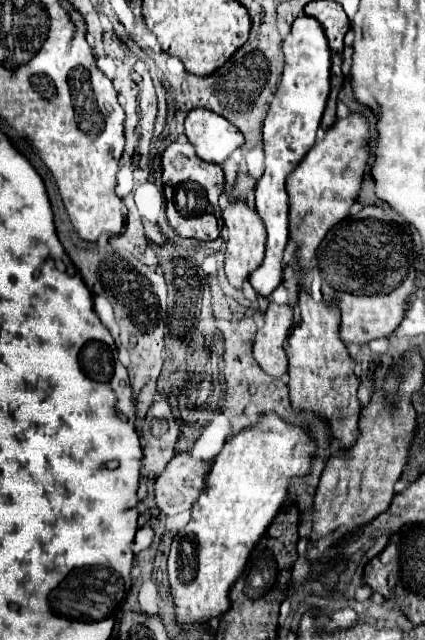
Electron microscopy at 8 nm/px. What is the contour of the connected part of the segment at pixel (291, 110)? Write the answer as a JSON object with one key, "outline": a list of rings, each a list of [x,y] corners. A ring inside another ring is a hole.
{"outline":[[[309,16],[297,18],[293,22],[293,28],[289,32],[289,36],[283,40],[283,54],[285,54],[285,70],[283,70],[283,78],[279,82],[279,88],[271,100],[271,108],[267,112],[265,118],[265,126],[263,126],[263,144],[265,144],[265,172],[257,182],[255,188],[255,208],[257,214],[261,216],[261,220],[265,222],[267,228],[267,250],[265,250],[265,258],[261,262],[261,266],[257,270],[251,272],[249,282],[255,288],[255,292],[259,296],[269,296],[277,286],[281,286],[283,282],[283,252],[289,240],[289,196],[287,196],[287,188],[285,188],[285,180],[287,176],[297,168],[297,164],[301,164],[301,160],[305,158],[305,154],[309,152],[309,148],[313,148],[315,144],[315,132],[321,124],[321,116],[329,98],[329,76],[331,76],[331,50],[325,38],[325,30],[321,30],[321,24]],[[273,198],[275,198],[275,216],[277,222],[275,226],[271,226],[271,218],[273,218]]]}

